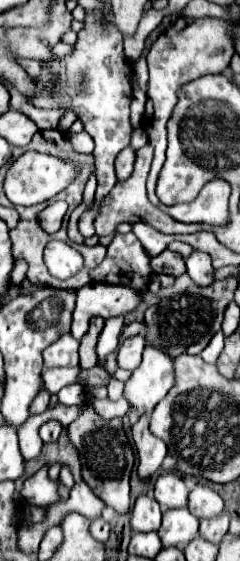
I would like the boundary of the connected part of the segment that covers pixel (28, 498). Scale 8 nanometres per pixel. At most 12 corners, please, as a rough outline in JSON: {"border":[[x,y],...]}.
{"border":[[47,468],[27,478],[21,490],[25,506],[59,504],[57,484]]}

